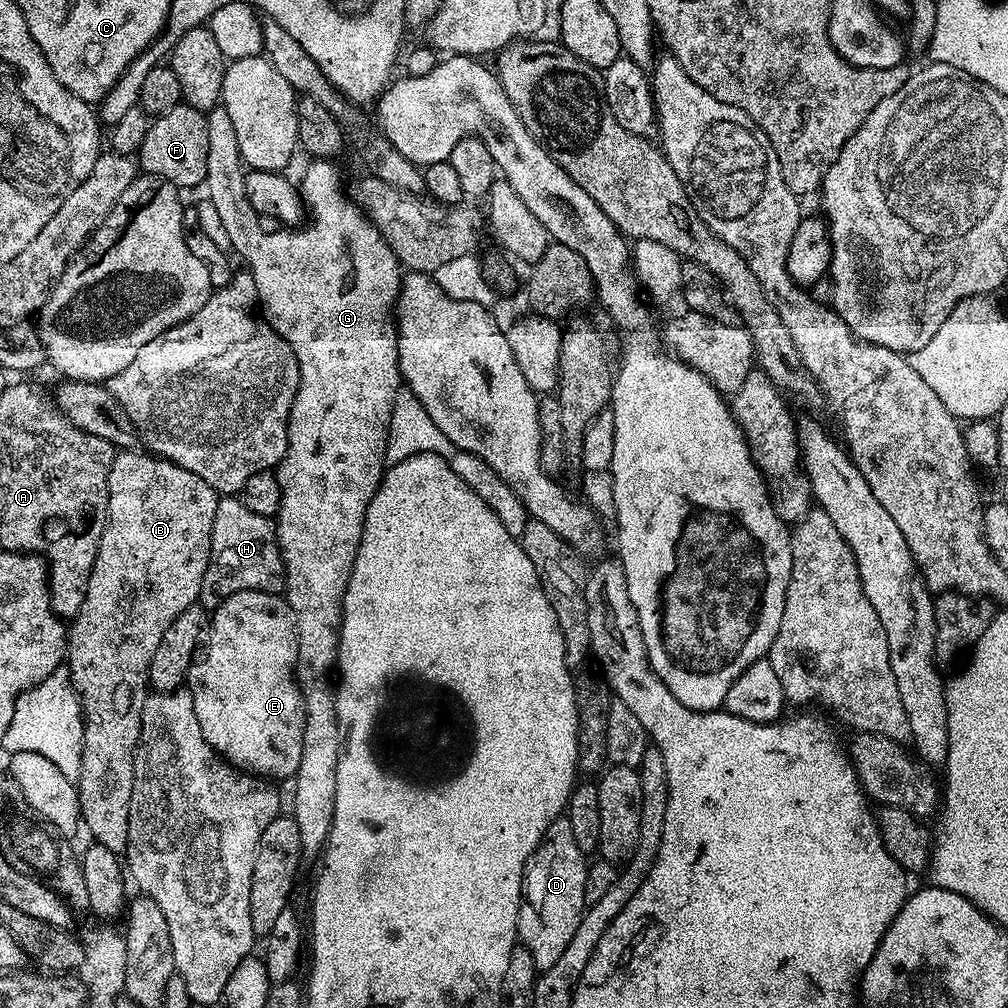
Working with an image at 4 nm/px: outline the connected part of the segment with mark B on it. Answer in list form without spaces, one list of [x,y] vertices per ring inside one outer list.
[[[140,450],[117,451],[114,462],[110,466],[108,479],[108,524],[100,539],[100,549],[94,558],[94,570],[90,570],[90,582],[86,586],[86,598],[82,602],[82,610],[71,617],[70,627],[66,632],[66,667],[72,675],[72,684],[80,698],[80,706],[84,710],[84,749],[82,750],[82,770],[78,781],[80,794],[80,819],[83,827],[88,827],[91,839],[97,844],[106,846],[106,850],[117,854],[128,847],[128,831],[130,830],[130,794],[134,790],[134,758],[136,747],[140,741],[140,715],[144,705],[144,697],[149,695],[148,667],[154,658],[154,650],[158,650],[158,642],[162,642],[162,634],[170,630],[170,622],[182,614],[182,610],[193,607],[200,599],[202,578],[206,574],[206,566],[212,553],[212,531],[214,530],[214,514],[218,510],[220,496],[209,484],[202,482],[198,474],[186,470],[182,466],[172,464],[155,454],[145,454]]]

